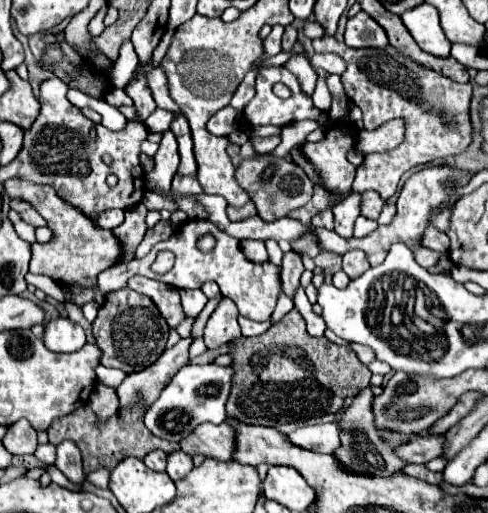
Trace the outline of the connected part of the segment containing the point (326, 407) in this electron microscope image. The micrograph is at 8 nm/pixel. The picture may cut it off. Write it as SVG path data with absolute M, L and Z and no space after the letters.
M291 309L281 321L277 321L269 331L257 337L239 337L233 341L233 387L227 401L227 415L247 423L247 425L267 425L285 423L285 421L299 421L321 417L327 413L337 413L343 409L345 395L355 397L361 389L369 387L371 371L357 359L351 347L341 347L331 343L327 337L311 337L305 331L305 319L297 309Z

